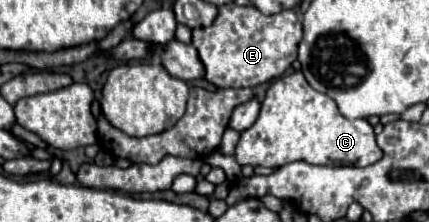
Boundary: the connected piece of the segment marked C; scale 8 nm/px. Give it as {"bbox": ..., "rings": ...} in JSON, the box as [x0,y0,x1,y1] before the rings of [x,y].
{"bbox":[234,71,382,167],"rings":[[[296,71],[270,83],[260,105],[260,115],[256,123],[240,135],[234,157],[240,165],[252,167],[282,167],[292,161],[306,161],[314,165],[358,163],[358,167],[366,167],[376,163],[382,153],[376,145],[372,125],[366,119],[344,119],[338,113],[336,103],[328,95],[312,89],[302,71]]]}

